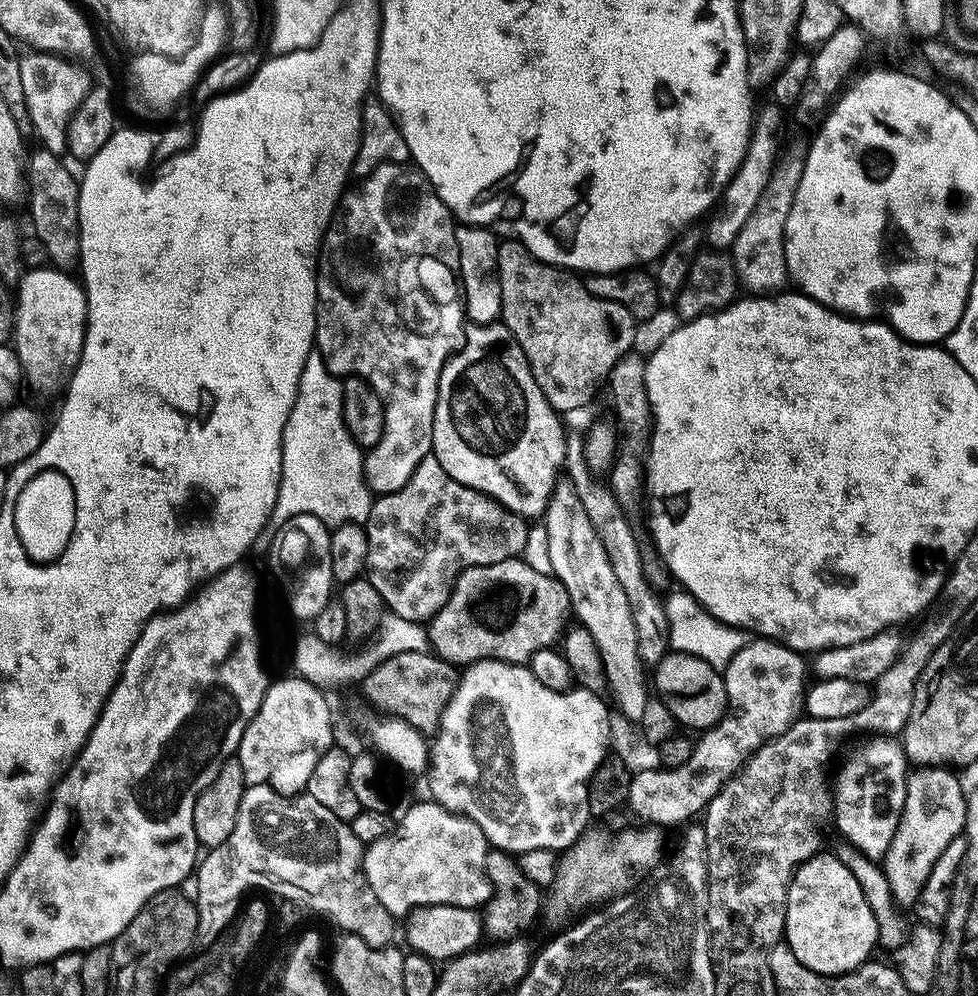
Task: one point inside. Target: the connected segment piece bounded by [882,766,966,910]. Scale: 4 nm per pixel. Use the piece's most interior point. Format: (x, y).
(934, 814)

